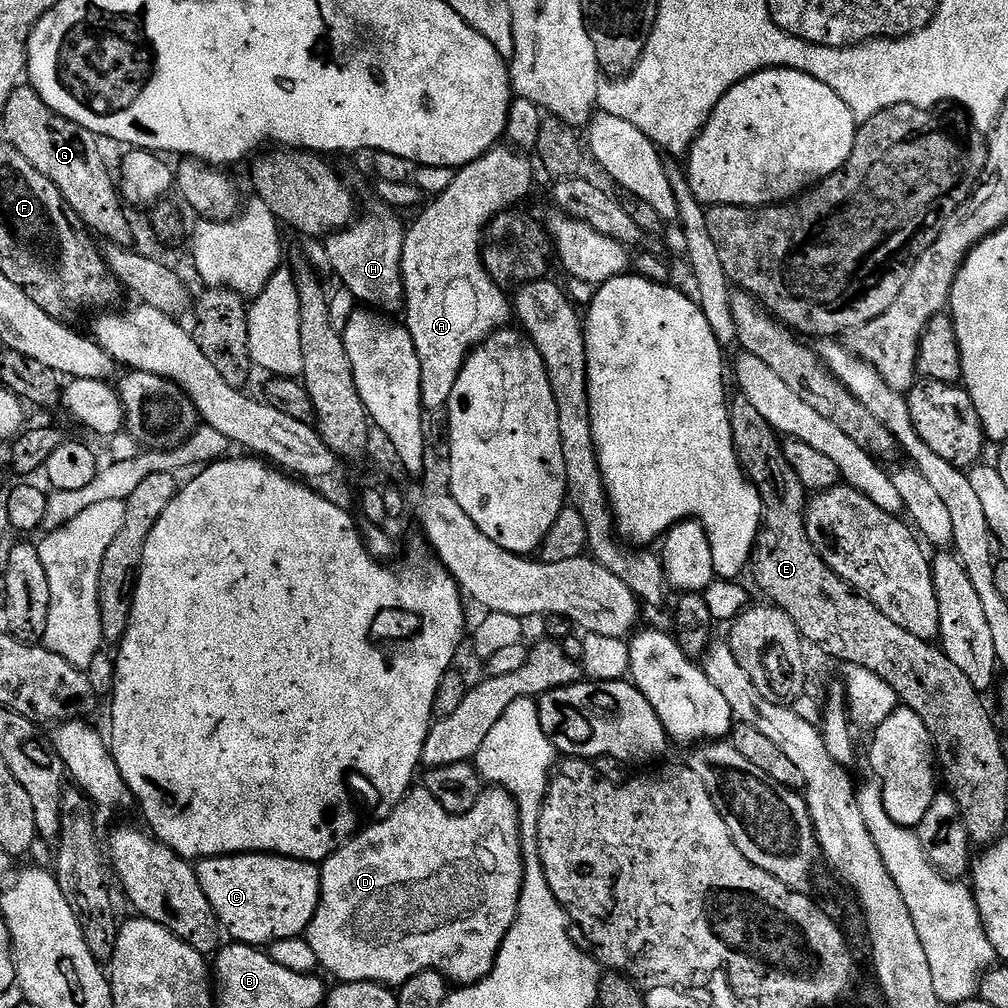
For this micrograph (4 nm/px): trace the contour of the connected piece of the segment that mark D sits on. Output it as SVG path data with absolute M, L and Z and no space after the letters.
M422 786L409 791L397 808L387 813L385 820L372 824L368 829L357 831L352 839L339 848L320 868L320 905L310 922L306 939L314 946L314 954L318 954L318 965L329 977L337 976L340 982L378 982L389 986L406 983L414 974L433 968L441 972L453 985L467 986L479 984L496 964L496 955L510 930L514 926L518 914L518 902L524 885L524 859L522 858L522 842L520 841L520 815L514 798L504 788L488 786L481 791L474 810L461 816L451 816Z

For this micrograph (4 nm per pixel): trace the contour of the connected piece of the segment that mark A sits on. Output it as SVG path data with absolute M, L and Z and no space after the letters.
M497 146L482 158L467 164L455 173L453 182L413 224L407 225L400 259L400 273L404 279L404 307L406 327L414 342L418 365L418 395L425 409L443 409L450 394L454 394L454 382L474 349L494 332L500 331L513 319L514 308L506 297L505 289L499 288L484 268L484 229L499 212L516 206L528 196L532 188L532 164L515 147Z

